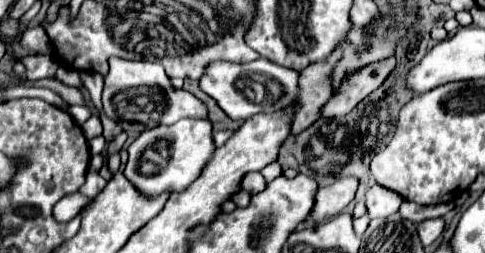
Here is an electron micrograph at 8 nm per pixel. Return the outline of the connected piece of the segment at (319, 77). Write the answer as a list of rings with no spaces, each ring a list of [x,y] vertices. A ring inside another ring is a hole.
[[[334,50],[330,58],[310,64],[306,70],[300,70],[300,106],[294,110],[292,134],[298,136],[308,126],[312,126],[322,116],[322,106],[330,98],[330,74],[334,64],[342,58],[342,50]]]

